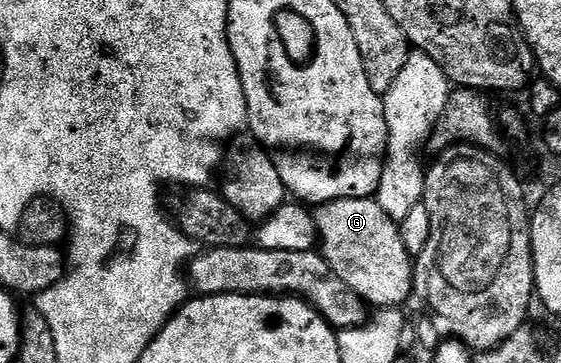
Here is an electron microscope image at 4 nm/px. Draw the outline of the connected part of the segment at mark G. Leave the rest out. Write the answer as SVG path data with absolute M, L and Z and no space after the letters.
M344 197L327 201L323 205L316 206L313 213L317 236L319 238L319 252L325 258L331 271L351 287L361 300L369 307L401 307L408 299L409 293L414 292L413 287L413 267L414 258L409 257L409 249L405 246L405 241L401 238L398 222L393 221L379 207L379 203L373 197Z

